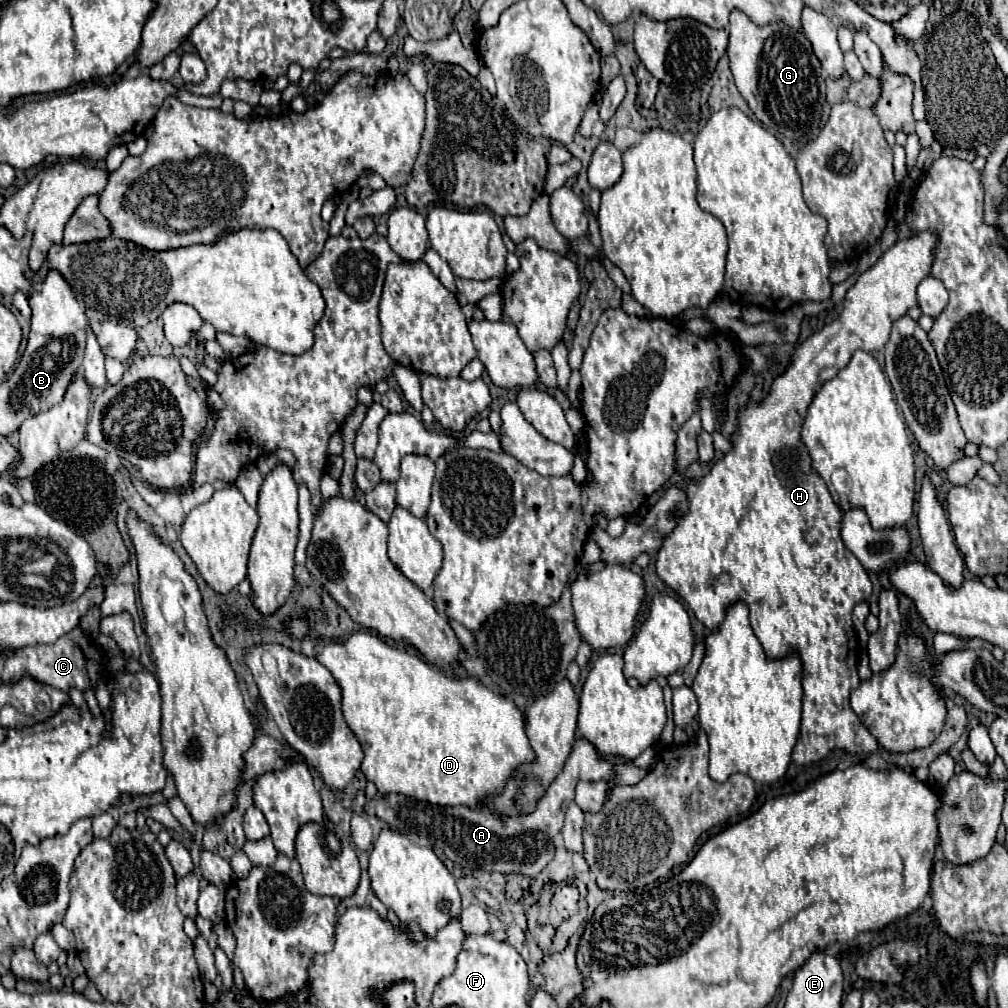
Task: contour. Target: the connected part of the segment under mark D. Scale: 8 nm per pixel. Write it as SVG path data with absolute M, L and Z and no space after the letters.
M354 633L346 641L328 643L318 653L316 659L334 675L334 679L342 687L342 711L344 711L344 719L346 719L348 727L356 733L356 737L358 737L358 741L360 741L360 745L364 749L364 761L362 761L360 769L362 769L362 773L366 775L368 781L376 783L380 793L402 793L402 795L408 795L412 799L426 801L426 803L432 803L432 805L468 805L468 807L478 807L482 803L484 805L492 803L492 799L496 795L500 795L500 791L504 791L504 787L506 787L508 779L512 779L514 771L520 765L534 761L534 753L532 753L532 747L530 747L528 737L526 737L526 715L516 707L516 703L512 699L494 693L492 689L488 689L486 685L482 685L474 677L452 679L442 669L426 663L416 653L408 653L406 649L392 647L386 641L382 641L378 635L374 635L374 633Z

